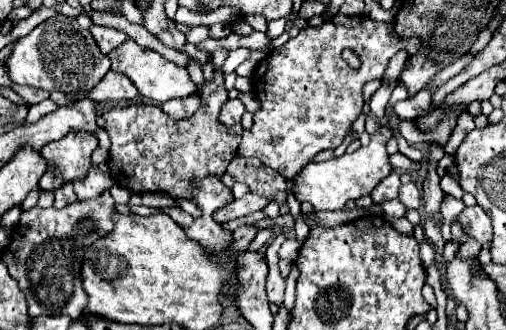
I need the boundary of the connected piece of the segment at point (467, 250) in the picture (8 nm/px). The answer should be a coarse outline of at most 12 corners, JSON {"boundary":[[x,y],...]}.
{"boundary":[[475,239],[461,243],[457,255],[477,257],[481,243]]}

